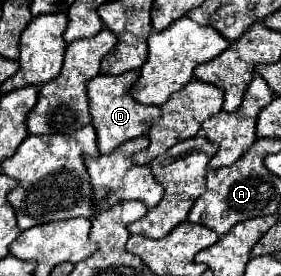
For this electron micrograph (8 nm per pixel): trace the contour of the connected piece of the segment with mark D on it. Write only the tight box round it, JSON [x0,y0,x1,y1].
[87,71,159,153]

